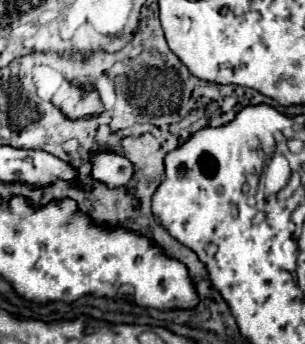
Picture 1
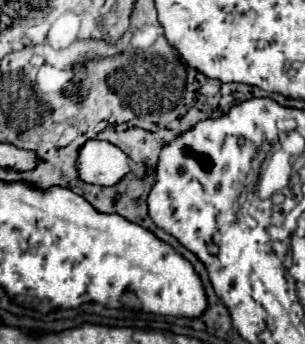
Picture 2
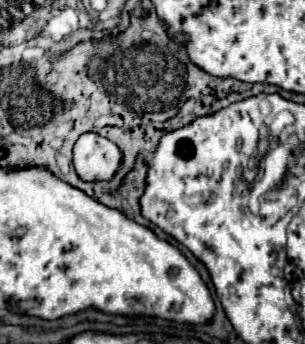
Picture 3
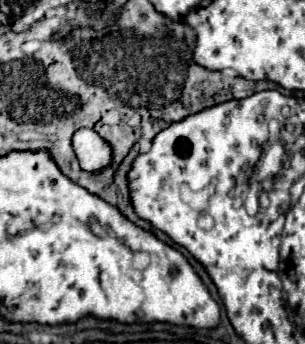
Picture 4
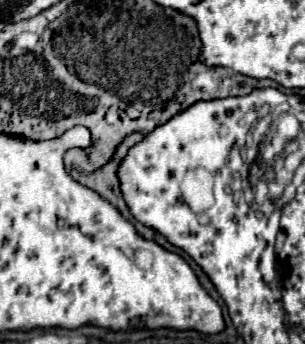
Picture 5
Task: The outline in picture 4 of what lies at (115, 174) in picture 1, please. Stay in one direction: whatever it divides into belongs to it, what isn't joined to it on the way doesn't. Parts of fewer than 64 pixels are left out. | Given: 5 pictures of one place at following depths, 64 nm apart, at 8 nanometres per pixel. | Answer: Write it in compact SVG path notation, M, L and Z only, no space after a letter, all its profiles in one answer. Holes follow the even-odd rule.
M81 128L74 134L72 142L74 142L74 144L76 144L76 142L82 142L82 144L76 144L76 146L74 146L74 152L76 152L78 162L80 162L80 168L82 168L84 172L98 174L98 172L102 172L104 168L108 168L108 166L112 164L114 152L112 152L112 148L110 148L110 144L108 144L106 140L98 142L98 140L102 138L98 132L90 134L92 140L86 138L86 134L90 134L88 128Z

